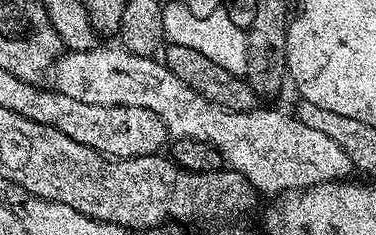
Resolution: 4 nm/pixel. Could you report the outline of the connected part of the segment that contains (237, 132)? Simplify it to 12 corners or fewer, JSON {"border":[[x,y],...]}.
{"border":[[62,51],[56,91],[145,108],[219,150],[258,193],[346,179],[351,158],[296,115],[236,112],[160,59]]}

